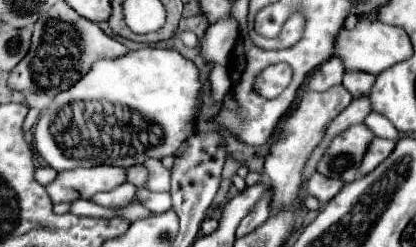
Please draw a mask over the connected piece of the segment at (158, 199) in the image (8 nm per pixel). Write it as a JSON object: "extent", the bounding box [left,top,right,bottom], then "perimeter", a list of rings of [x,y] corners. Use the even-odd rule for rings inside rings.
{"extent":[136,188,170,214],"perimeter":[[[138,188],[136,200],[154,214],[170,208],[170,194],[168,192],[152,192],[152,190],[146,190],[146,188]]]}

